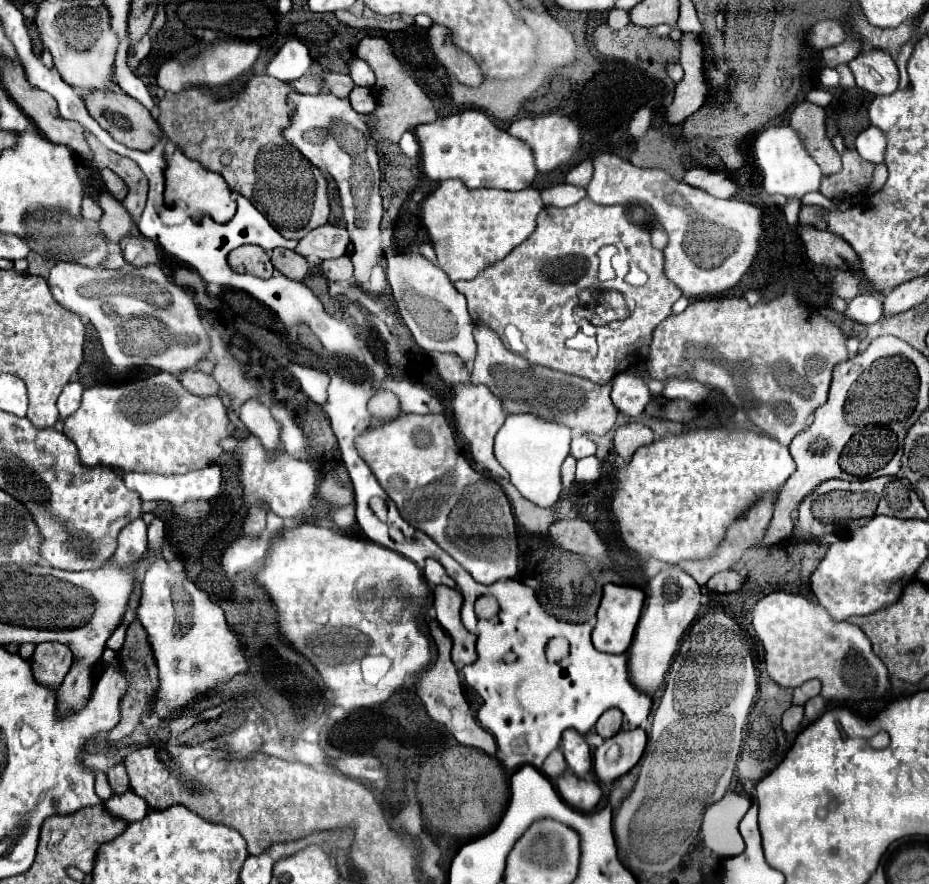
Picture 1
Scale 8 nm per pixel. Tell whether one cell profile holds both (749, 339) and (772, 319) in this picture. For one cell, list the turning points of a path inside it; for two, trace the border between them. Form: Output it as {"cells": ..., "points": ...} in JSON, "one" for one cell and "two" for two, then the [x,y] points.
{"cells":"one","points":[[767,339]]}

